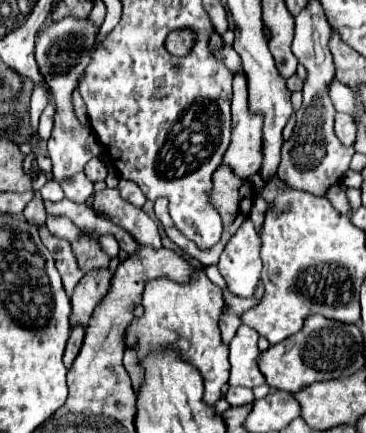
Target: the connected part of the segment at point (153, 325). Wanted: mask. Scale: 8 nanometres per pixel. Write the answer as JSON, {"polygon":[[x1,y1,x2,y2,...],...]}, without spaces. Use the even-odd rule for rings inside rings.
{"polygon":[[204,272,190,278,188,284,178,284,170,278,156,278,146,282,144,290,144,316,134,322,128,328,126,334,126,346,136,346,138,356,148,356,162,352,162,348,178,346,184,360,194,364,202,378,204,378,204,400,208,404,214,404,220,398,222,384,228,382,230,362,228,362,228,346,222,342,218,320,222,316,222,290,208,280],[146,346,148,350,140,350]]}

